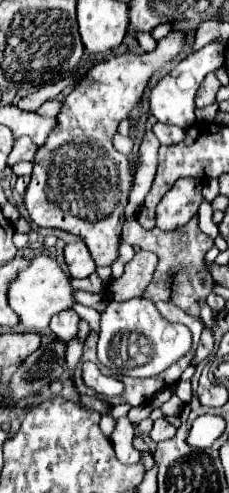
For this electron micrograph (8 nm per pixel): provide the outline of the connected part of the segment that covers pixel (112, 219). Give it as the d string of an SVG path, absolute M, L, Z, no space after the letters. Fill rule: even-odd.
M170 32L154 52L128 52L92 66L62 100L58 124L36 152L32 180L26 188L30 220L40 228L58 228L80 236L98 266L110 266L118 256L124 208L134 182L128 170L130 162L116 152L112 136L142 98L150 76L182 50L184 38L184 32Z

